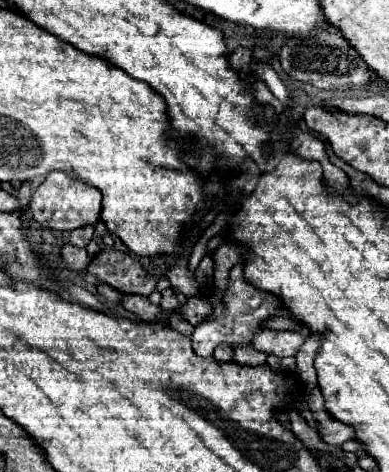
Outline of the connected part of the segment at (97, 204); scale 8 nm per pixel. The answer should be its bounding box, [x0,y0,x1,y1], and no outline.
[30,171,102,231]

